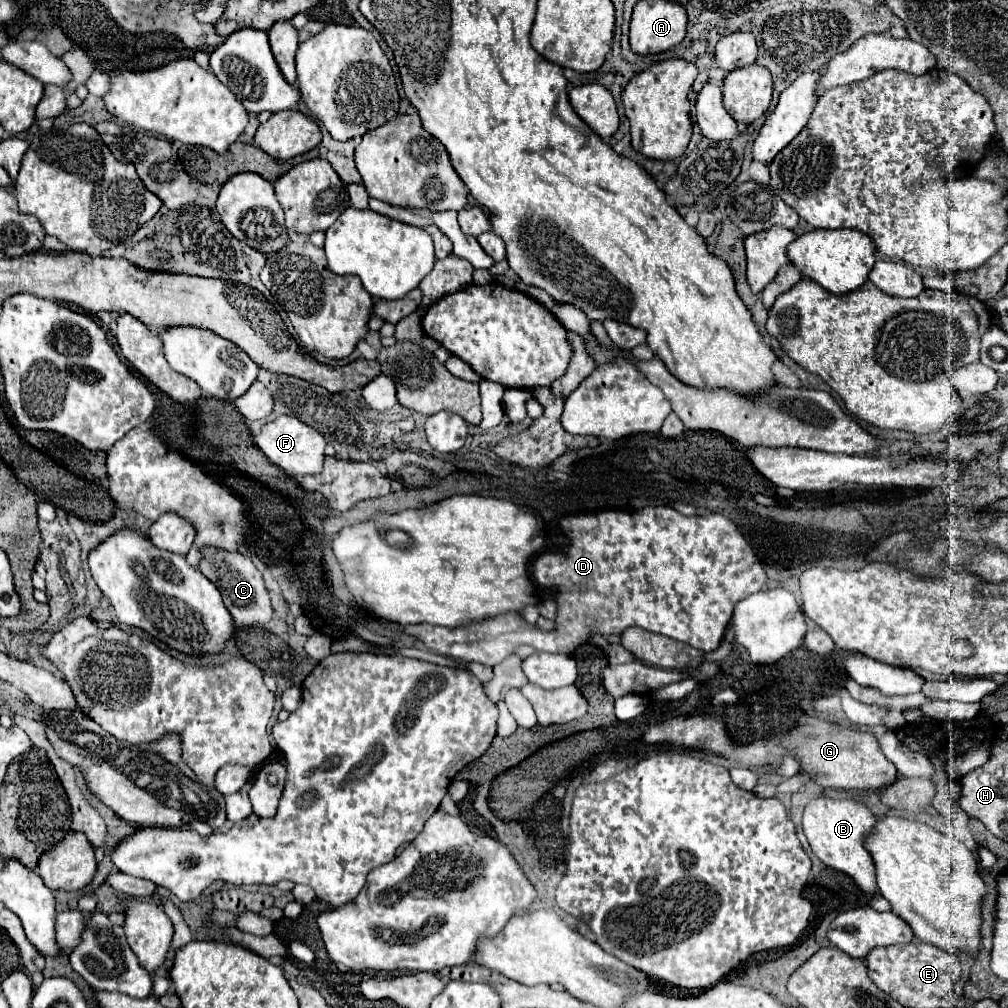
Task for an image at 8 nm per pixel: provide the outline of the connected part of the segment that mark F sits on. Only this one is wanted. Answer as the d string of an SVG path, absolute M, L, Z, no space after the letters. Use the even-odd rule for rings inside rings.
M279 416L273 422L267 422L261 432L255 436L255 442L259 446L259 450L279 468L283 468L289 476L299 478L305 474L319 474L323 468L323 450L325 450L325 438L313 430L307 424L301 424L301 420L293 418L293 416Z

